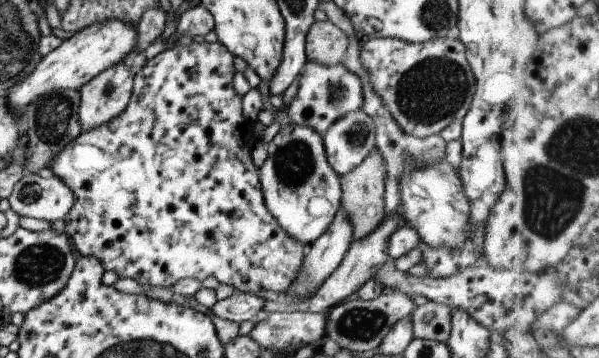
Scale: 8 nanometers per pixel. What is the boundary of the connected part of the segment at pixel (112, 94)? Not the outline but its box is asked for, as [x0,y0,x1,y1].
[78,61,134,130]

